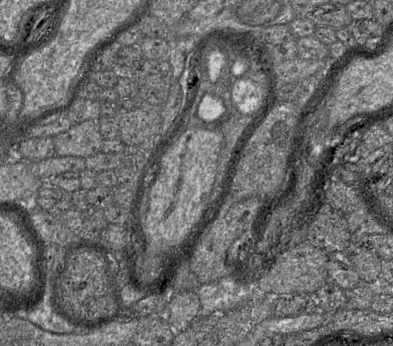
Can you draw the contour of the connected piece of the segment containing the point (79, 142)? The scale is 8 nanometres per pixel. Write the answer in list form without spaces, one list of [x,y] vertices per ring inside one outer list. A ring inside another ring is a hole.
[[[86,120],[53,137],[56,156],[88,158],[101,152],[102,141],[97,120]]]

